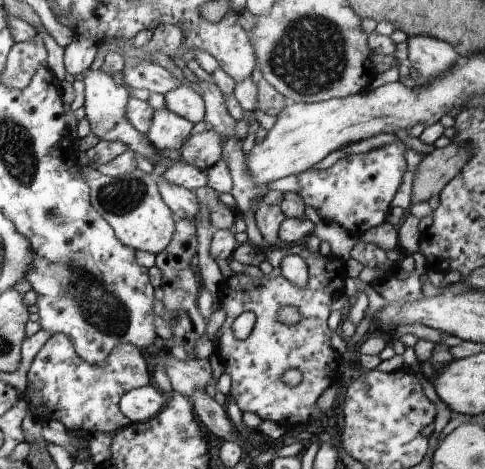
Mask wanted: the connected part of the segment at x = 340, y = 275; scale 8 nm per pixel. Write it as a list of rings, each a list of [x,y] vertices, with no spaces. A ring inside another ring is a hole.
[[[305,242],[264,247],[264,257],[273,265],[270,275],[258,279],[238,273],[226,279],[220,297],[221,307],[226,310],[227,316],[221,328],[217,353],[223,361],[225,372],[232,379],[229,398],[237,403],[242,412],[254,412],[262,420],[273,420],[290,429],[318,420],[322,413],[318,411],[316,400],[340,373],[340,354],[330,345],[332,332],[327,320],[332,300],[344,293],[345,263],[332,254],[325,257],[320,253],[310,253]],[[293,254],[303,258],[307,264],[310,285],[306,288],[298,288],[282,276],[282,261]],[[294,305],[302,316],[300,322],[294,325],[280,322],[276,315],[278,310],[283,306]],[[246,310],[254,312],[256,320],[252,334],[248,338],[239,339],[234,336],[232,325]],[[288,368],[298,368],[302,372],[303,379],[298,386],[286,386],[282,382],[282,374]]]

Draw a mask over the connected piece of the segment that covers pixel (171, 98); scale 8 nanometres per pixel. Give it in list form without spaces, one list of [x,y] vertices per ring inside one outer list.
[[[180,86],[165,94],[165,106],[174,114],[190,120],[194,124],[204,121],[206,104],[198,92],[190,86]]]

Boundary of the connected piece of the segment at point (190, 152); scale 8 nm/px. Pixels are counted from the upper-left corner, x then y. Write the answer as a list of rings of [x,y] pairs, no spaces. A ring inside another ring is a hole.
[[[213,128],[192,135],[180,150],[181,160],[199,169],[214,166],[222,153],[223,138]]]

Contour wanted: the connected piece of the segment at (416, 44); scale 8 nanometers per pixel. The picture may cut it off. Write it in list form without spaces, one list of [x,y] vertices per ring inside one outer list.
[[[430,35],[409,36],[408,40],[409,60],[414,68],[420,72],[421,77],[425,80],[433,79],[435,76],[441,75],[444,71],[449,71],[454,63],[465,61],[451,44],[446,41],[431,37]]]

